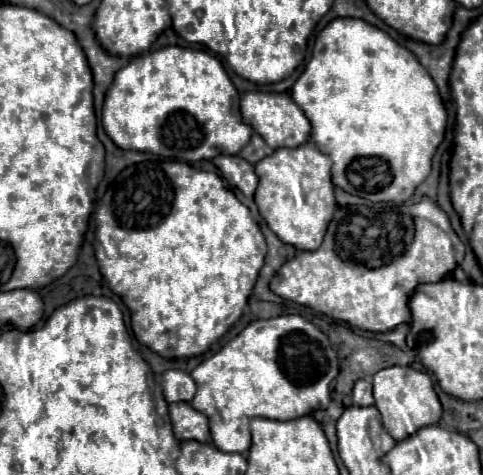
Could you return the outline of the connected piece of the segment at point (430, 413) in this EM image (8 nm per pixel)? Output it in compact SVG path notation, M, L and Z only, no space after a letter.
M409 366L383 368L373 376L373 396L375 406L381 412L383 426L395 440L403 440L417 432L417 428L437 424L441 418L441 402L433 390L433 380L429 374L413 370Z

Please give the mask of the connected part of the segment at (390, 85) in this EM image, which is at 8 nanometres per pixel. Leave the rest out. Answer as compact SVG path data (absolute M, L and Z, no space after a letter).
M335 18L333 22L329 22L315 38L315 44L313 44L313 54L311 54L311 60L305 68L305 72L297 78L297 82L293 84L291 88L291 98L295 100L295 104L305 112L305 116L309 118L311 122L311 138L313 142L317 144L317 148L331 156L333 158L333 184L343 188L345 192L349 194L355 194L355 196L361 196L361 198L367 198L371 202L405 202L413 196L415 188L429 176L431 172L431 158L437 150L437 146L441 144L443 136L445 136L445 126L447 126L447 112L445 112L445 106L439 98L439 92L437 92L437 86L435 82L431 80L431 76L427 74L427 70L419 64L419 60L415 58L413 52L409 52L407 48L399 46L387 32L371 26L369 22L365 20L357 20L357 18Z

